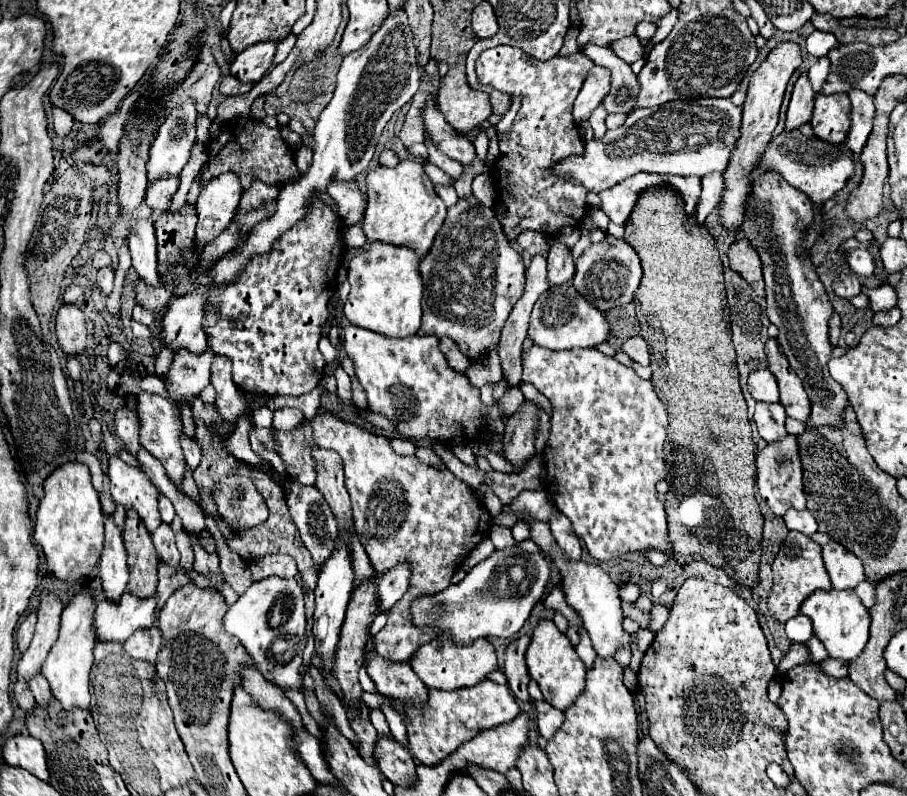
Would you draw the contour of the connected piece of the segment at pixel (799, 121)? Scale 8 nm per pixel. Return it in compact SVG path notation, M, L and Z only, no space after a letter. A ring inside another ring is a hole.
M801 74L801 78L795 82L795 88L793 88L785 130L797 130L809 124L809 118L813 116L813 98L815 98L815 92L811 90L811 82L807 74Z

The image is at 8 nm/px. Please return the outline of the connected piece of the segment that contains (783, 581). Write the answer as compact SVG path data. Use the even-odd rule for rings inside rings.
M795 530L789 532L773 562L773 588L767 598L769 612L779 622L785 624L789 618L799 616L799 608L807 596L811 596L815 590L831 590L831 588L833 586L831 586L829 574L825 570L823 558L821 558L821 546L801 532L795 532Z

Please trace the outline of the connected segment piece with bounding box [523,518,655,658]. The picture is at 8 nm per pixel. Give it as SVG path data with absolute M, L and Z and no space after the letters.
M523 518L523 520L531 526L531 538L539 544L539 548L541 548L543 552L551 554L551 558L555 560L555 564L557 564L557 568L559 568L559 572L561 572L561 576L563 576L563 590L565 590L567 602L569 602L569 604L579 612L579 616L583 618L583 624L585 624L585 628L587 628L587 632L589 632L589 636L591 636L591 642L593 642L593 648L595 648L597 656L601 656L601 658L611 658L611 656L615 656L615 652L617 652L619 648L639 648L641 652L645 652L645 650L651 646L655 634L653 634L651 630L643 630L643 628L637 630L637 632L633 632L633 634L629 634L629 632L623 630L621 598L619 598L617 584L609 578L609 574L607 574L603 568L593 566L593 564L587 564L587 562L583 562L583 560L579 560L579 562L569 562L569 560L561 554L555 538L551 536L549 524L545 524L545 522L535 522L533 518Z

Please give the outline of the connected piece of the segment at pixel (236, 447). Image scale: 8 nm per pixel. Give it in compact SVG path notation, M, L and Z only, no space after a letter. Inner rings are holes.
M241 418L241 424L235 428L235 432L231 434L231 438L229 438L225 444L227 444L227 450L229 450L233 456L241 458L241 460L247 462L247 464L253 464L253 460L257 460L259 456L251 450L249 430L251 430L251 424L249 424L245 418Z

